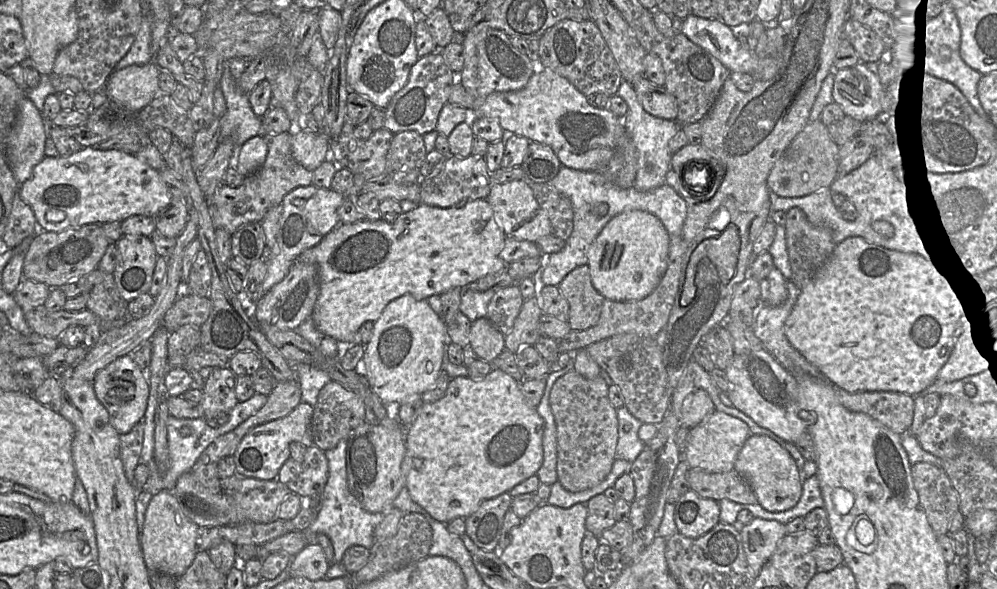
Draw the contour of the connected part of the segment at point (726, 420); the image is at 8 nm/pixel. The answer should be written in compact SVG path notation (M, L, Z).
M715 410L704 421L689 430L688 444L681 454L690 469L709 473L724 473L734 469L734 463L746 439L751 434L742 420Z

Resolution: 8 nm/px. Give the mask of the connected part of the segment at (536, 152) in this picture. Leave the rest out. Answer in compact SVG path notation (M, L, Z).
M530 141L520 167L526 175L526 180L533 183L547 183L556 177L561 166L560 160L550 146Z

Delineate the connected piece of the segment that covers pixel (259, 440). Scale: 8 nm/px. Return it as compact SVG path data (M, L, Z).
M302 401L289 415L252 428L242 438L233 455L235 474L259 480L277 479L281 467L291 457L291 442L300 442L307 448L314 445L311 434L313 412L314 407Z

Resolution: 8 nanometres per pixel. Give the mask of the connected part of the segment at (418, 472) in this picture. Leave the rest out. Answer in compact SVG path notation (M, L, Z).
M493 369L481 380L474 380L469 376L457 376L450 379L446 394L436 402L424 403L413 424L406 429L406 454L402 463L402 471L406 480L406 487L412 500L423 507L434 519L449 523L456 518L466 519L473 514L483 501L495 498L502 493L509 492L514 486L527 478L537 475L543 462L544 422L536 408L530 407L520 390L520 383L500 369Z

